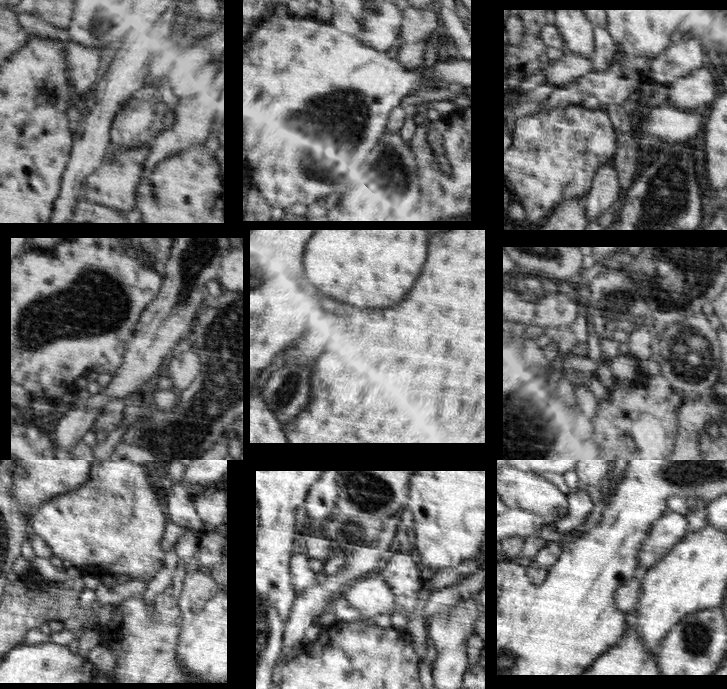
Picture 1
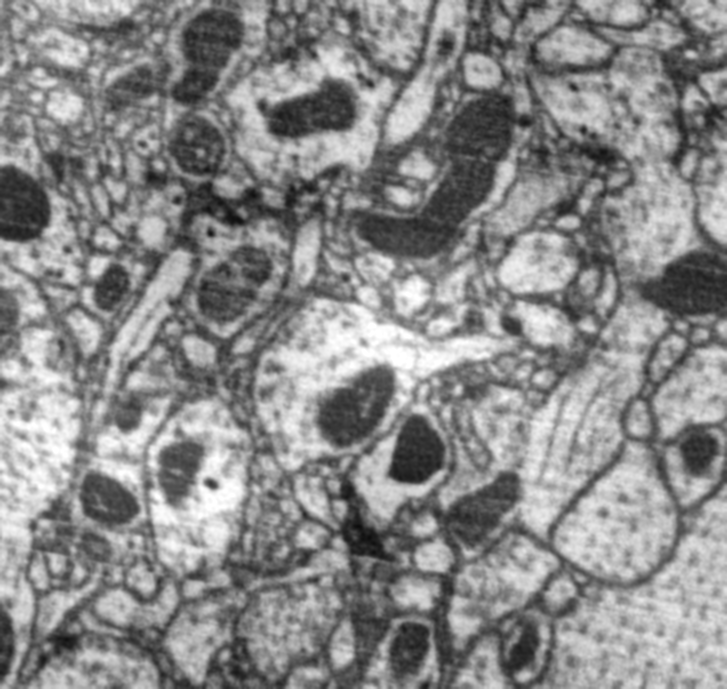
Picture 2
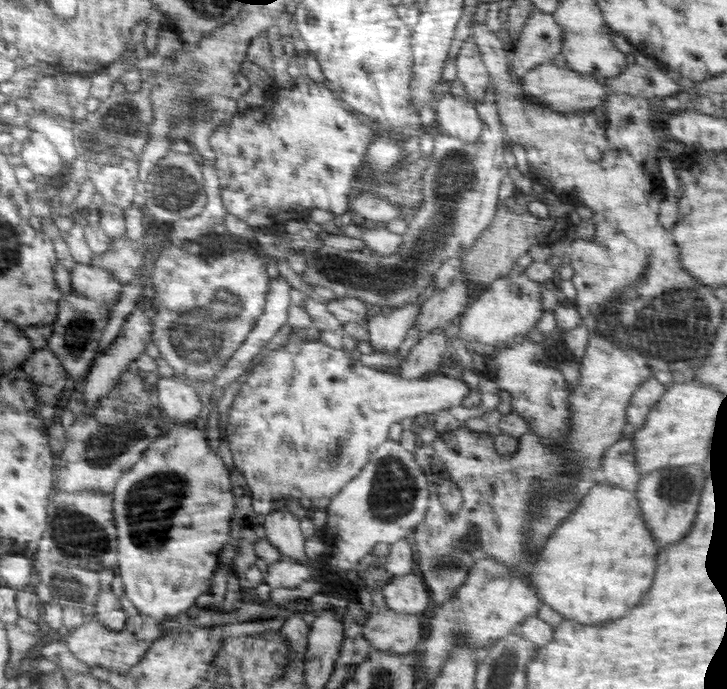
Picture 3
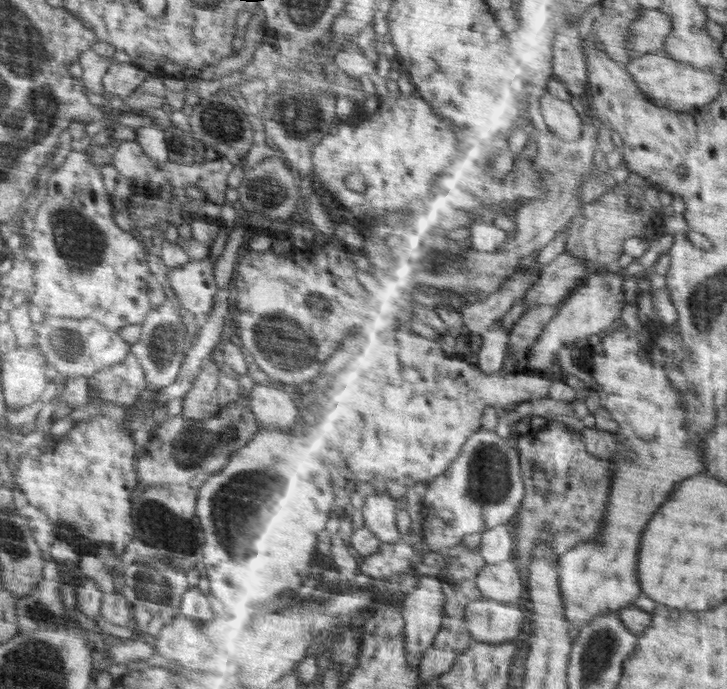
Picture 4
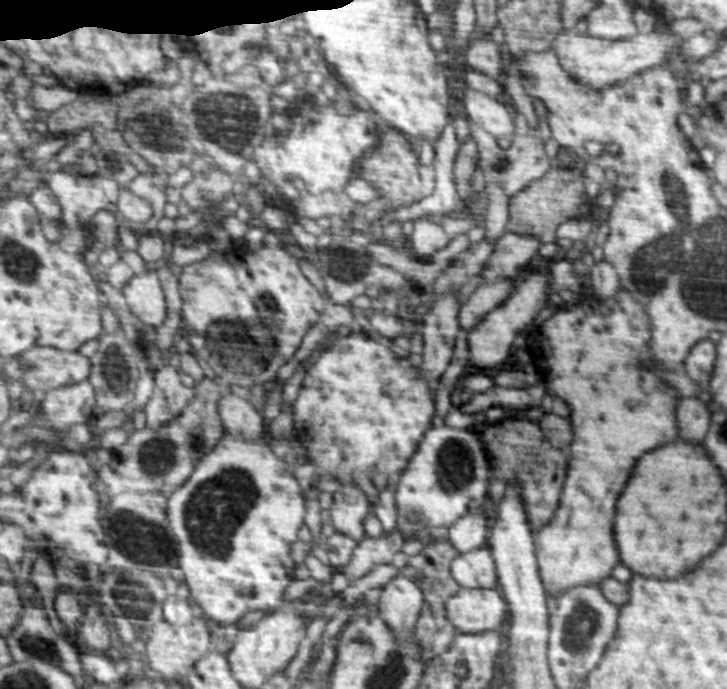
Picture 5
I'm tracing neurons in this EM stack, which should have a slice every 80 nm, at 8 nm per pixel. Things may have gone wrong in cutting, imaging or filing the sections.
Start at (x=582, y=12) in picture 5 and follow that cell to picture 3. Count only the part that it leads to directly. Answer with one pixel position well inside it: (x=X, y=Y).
(x=541, y=41)

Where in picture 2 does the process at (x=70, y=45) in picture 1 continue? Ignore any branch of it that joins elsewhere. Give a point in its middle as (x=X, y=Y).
(x=89, y=333)

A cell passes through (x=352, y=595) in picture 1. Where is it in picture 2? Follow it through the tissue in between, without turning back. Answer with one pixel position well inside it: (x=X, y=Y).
(x=118, y=606)

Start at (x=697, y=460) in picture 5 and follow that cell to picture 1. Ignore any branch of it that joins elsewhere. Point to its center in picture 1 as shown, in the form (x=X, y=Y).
(x=369, y=253)

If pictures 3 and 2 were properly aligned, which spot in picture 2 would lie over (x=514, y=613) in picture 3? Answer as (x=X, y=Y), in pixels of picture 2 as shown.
(x=545, y=567)

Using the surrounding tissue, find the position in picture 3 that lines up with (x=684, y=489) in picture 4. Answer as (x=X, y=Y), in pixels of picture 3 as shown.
(x=592, y=494)

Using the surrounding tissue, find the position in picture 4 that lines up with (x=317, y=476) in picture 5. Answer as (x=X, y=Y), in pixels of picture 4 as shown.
(x=355, y=467)

